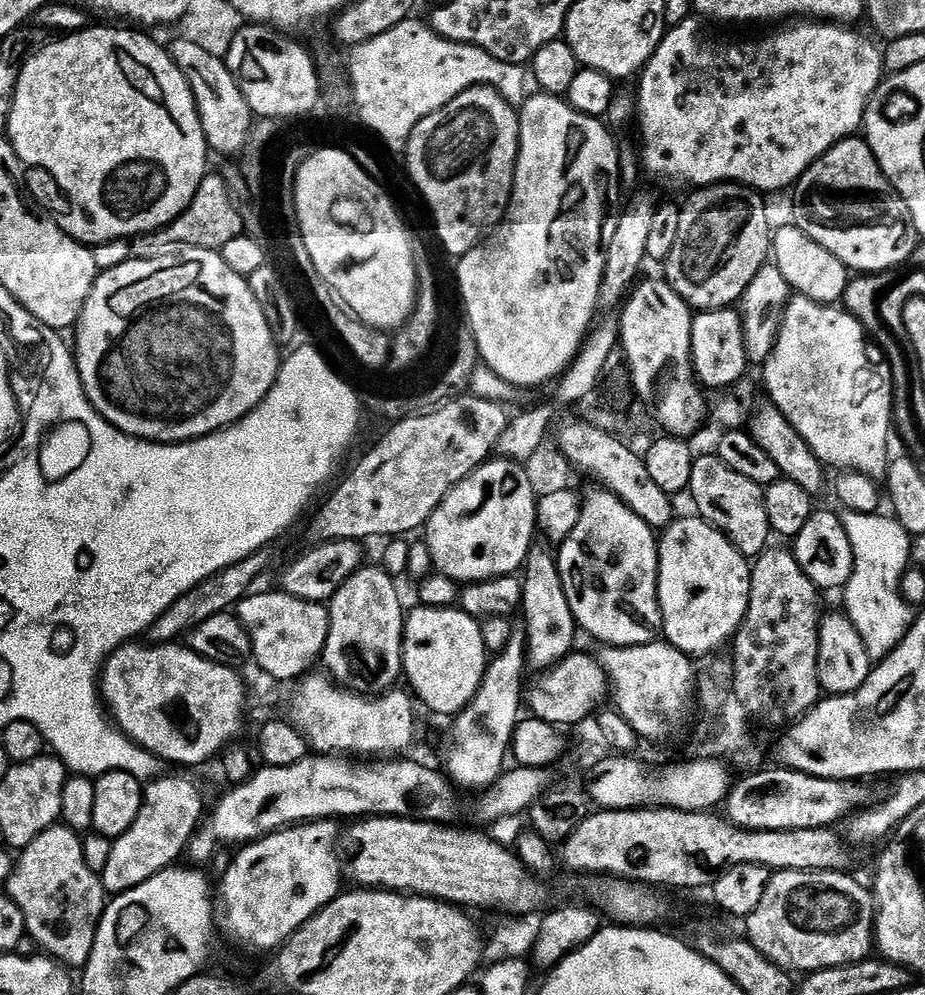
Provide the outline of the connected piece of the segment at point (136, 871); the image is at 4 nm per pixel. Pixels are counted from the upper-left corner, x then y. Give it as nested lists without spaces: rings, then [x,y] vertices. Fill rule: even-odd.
[[[167,774],[151,781],[145,787],[144,805],[142,810],[138,810],[134,826],[130,826],[126,834],[112,841],[110,862],[106,862],[102,873],[105,893],[129,892],[147,880],[153,880],[156,873],[173,867],[179,861],[176,859],[185,855],[192,837],[196,835],[198,825],[205,815],[203,812],[204,796],[194,781],[184,776]]]

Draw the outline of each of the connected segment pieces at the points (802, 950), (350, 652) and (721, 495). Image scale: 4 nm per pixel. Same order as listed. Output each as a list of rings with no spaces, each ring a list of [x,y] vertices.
[[[762,898],[758,906],[746,918],[748,924],[748,940],[761,952],[765,961],[771,962],[781,970],[789,973],[807,974],[823,968],[843,968],[846,964],[857,963],[861,959],[864,944],[860,941],[860,928],[852,927],[844,936],[818,936],[804,934],[792,928],[792,924],[784,918],[782,908],[778,908],[780,898]]]
[[[383,567],[358,568],[346,583],[327,601],[330,630],[322,657],[328,663],[327,671],[337,684],[361,694],[383,694],[397,687],[396,679],[401,679],[404,670],[404,621],[406,608],[400,605],[397,581],[384,571]]]
[[[715,454],[697,455],[692,462],[687,491],[692,492],[695,511],[701,520],[723,532],[725,538],[746,558],[755,558],[769,547],[768,515],[764,505],[764,488],[735,473]]]

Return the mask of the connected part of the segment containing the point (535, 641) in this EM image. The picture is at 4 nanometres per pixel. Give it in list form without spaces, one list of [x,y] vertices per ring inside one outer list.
[[[533,547],[530,559],[526,564],[526,573],[523,583],[522,615],[528,619],[526,631],[526,660],[529,665],[537,664],[540,670],[552,670],[561,662],[569,659],[572,648],[572,631],[577,631],[576,619],[564,596],[564,587],[560,581],[560,570],[555,559],[552,560],[540,549]]]

